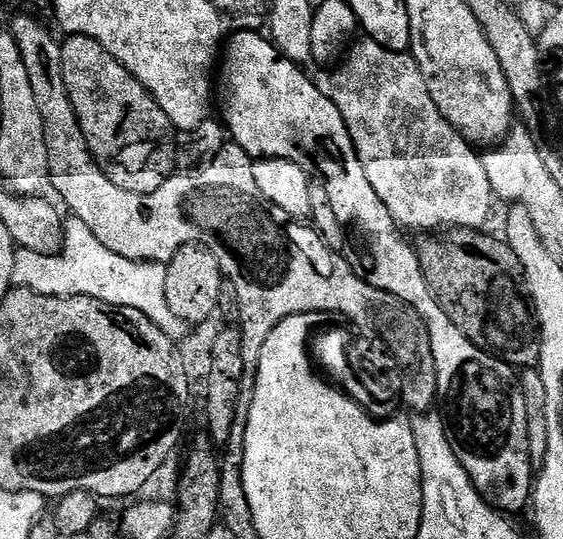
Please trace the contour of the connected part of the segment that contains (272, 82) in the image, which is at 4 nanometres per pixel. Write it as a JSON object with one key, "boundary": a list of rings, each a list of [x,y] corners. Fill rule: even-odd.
{"boundary":[[[240,31],[230,39],[223,48],[222,62],[218,67],[218,99],[224,102],[222,119],[231,142],[238,144],[253,160],[289,159],[294,161],[294,165],[308,169],[311,168],[312,155],[316,158],[316,171],[321,175],[317,176],[322,180],[326,197],[330,197],[330,205],[346,232],[348,264],[362,281],[398,297],[414,308],[430,333],[430,349],[434,349],[438,377],[436,398],[448,428],[448,440],[458,461],[466,469],[480,496],[491,507],[501,513],[520,511],[523,507],[525,510],[529,506],[534,486],[534,468],[526,437],[526,401],[517,389],[518,379],[514,368],[478,349],[478,345],[471,343],[466,333],[462,333],[462,329],[458,329],[458,325],[446,317],[442,305],[438,305],[426,285],[426,277],[422,277],[422,265],[416,256],[416,247],[400,236],[402,231],[395,217],[390,209],[386,209],[386,205],[382,205],[382,197],[374,193],[374,185],[366,181],[366,172],[362,170],[362,161],[358,161],[358,153],[346,129],[346,121],[342,121],[342,113],[338,113],[338,105],[334,105],[331,94],[327,90],[319,91],[300,72],[303,70],[297,64],[280,54],[271,38],[264,36],[263,39],[256,31]]]}

